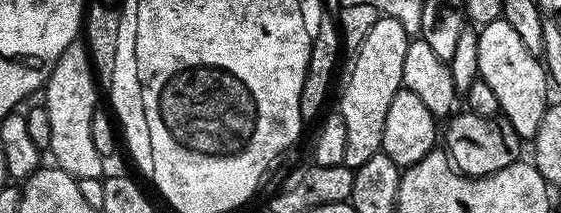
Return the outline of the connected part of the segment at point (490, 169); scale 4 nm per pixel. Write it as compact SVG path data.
M461 110L448 117L446 124L449 125L443 128L443 148L462 176L495 174L522 159L523 141L504 118Z

